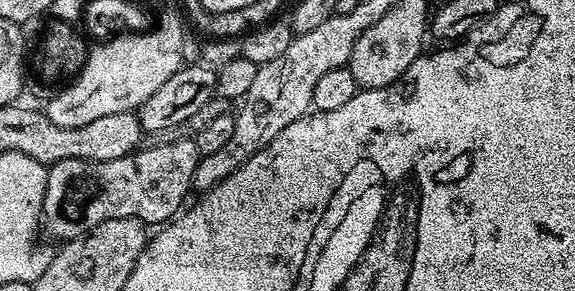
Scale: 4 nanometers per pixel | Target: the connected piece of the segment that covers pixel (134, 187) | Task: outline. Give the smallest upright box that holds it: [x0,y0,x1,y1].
[41,137,203,240]

